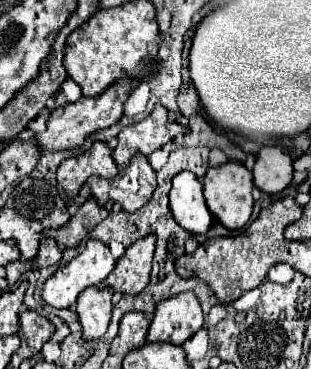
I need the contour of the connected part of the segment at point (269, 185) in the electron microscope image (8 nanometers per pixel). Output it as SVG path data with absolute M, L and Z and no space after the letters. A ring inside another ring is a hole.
M262 147L254 163L254 185L262 193L280 193L292 181L292 159L282 147Z

